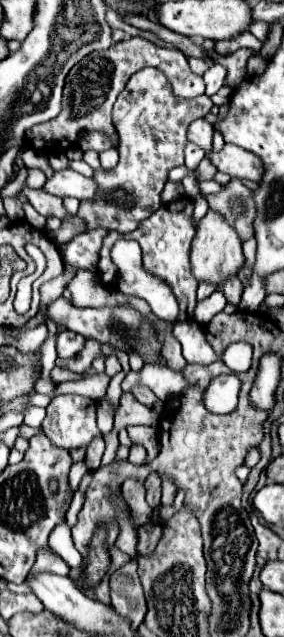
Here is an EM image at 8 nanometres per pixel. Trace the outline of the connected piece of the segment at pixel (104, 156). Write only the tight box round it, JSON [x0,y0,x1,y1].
[100,149,118,169]

